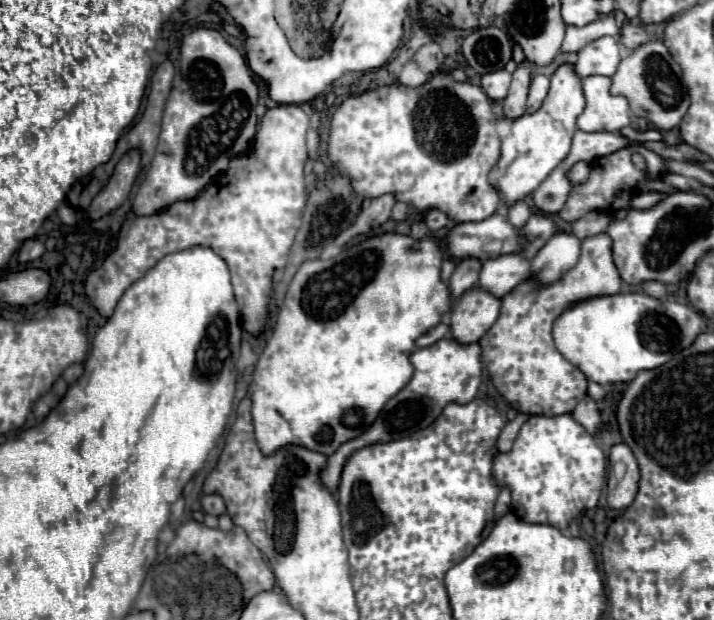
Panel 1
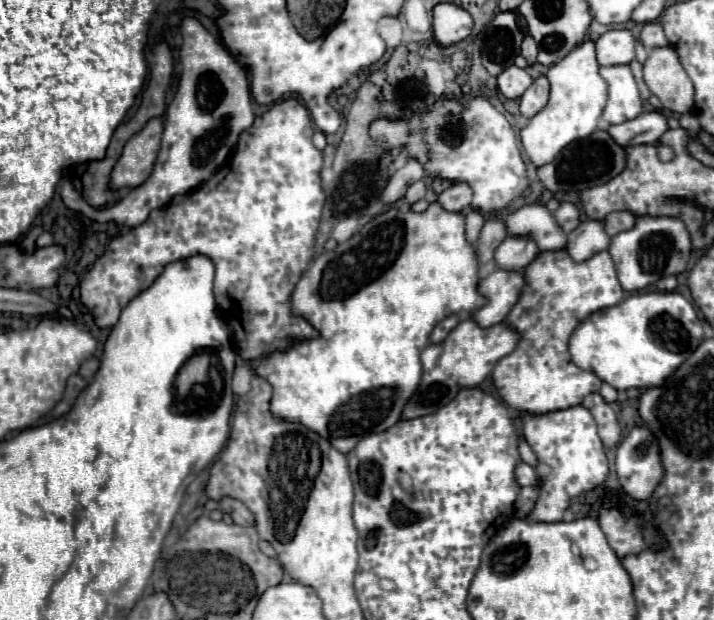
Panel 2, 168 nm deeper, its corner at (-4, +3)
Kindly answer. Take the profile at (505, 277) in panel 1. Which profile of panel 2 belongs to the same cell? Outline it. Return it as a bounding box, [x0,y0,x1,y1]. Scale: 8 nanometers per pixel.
[494,236,538,272]

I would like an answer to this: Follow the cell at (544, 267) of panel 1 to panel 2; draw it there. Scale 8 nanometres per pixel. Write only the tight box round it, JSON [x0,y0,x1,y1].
[564,220,610,262]

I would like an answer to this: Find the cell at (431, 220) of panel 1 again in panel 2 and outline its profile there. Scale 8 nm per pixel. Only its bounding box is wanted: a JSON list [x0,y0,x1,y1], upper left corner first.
[438,184,472,212]

